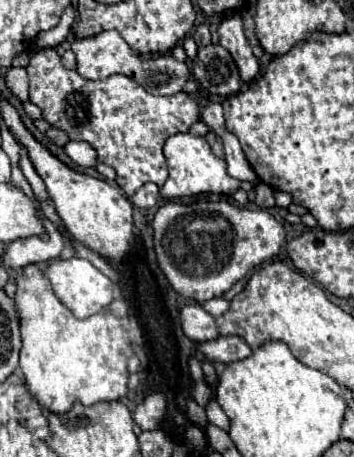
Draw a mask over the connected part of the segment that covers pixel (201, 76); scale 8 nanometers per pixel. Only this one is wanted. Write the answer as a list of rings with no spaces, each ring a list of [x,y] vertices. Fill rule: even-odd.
[[[221,44],[201,46],[189,64],[193,76],[209,94],[229,96],[239,92],[239,70],[231,54]]]

